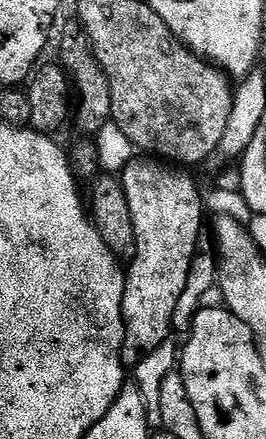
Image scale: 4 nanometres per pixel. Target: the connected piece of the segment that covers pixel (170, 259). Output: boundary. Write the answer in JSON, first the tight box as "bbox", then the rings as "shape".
{"bbox":[120,157,205,369],"shape":[[[135,157],[124,168],[120,181],[132,212],[135,255],[126,270],[127,279],[123,309],[123,341],[121,359],[125,369],[134,369],[141,361],[151,355],[159,345],[167,341],[171,335],[173,315],[177,303],[188,283],[189,267],[196,258],[203,215],[205,216],[205,201],[196,183],[180,168],[155,160],[151,157]]]}

